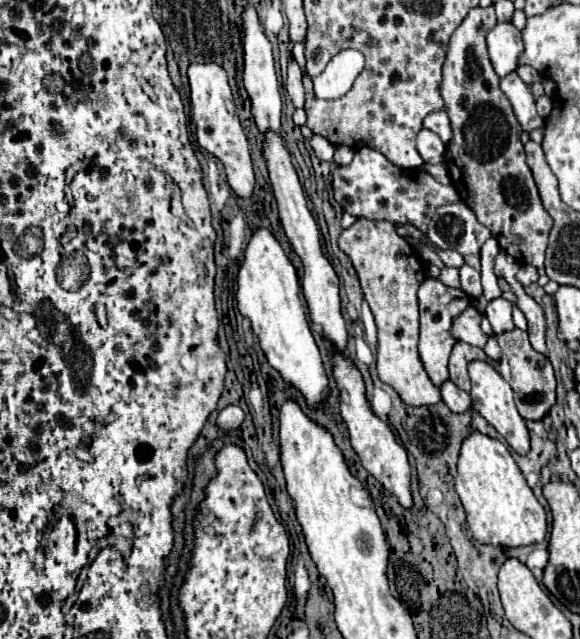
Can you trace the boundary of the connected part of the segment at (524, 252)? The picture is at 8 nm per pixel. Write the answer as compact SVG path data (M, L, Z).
M475 7L451 35L439 85L453 129L453 137L445 151L445 165L457 193L475 213L477 221L491 229L499 247L517 263L539 269L543 267L553 219L541 205L531 169L525 163L523 143L519 139L521 125L513 115L509 99L499 89L499 77L493 73L487 55L485 37L495 23L493 7Z

